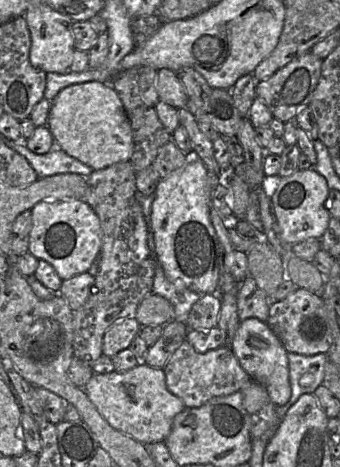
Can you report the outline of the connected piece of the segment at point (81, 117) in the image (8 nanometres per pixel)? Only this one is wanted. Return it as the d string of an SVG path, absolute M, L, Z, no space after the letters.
M89 81L62 89L51 101L46 126L60 149L94 171L129 161L133 154L131 124L110 83Z

